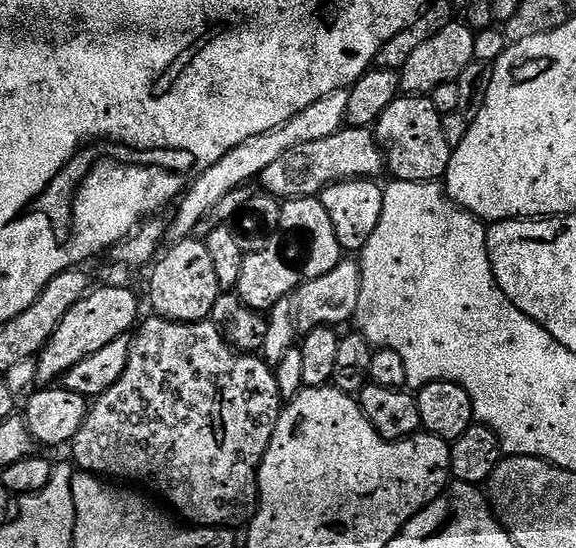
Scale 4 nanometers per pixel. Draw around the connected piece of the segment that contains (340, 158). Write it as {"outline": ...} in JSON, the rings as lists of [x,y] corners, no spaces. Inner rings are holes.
{"outline":[[[344,127],[337,130],[329,139],[317,139],[315,143],[301,143],[281,159],[269,163],[265,167],[261,184],[278,199],[293,197],[314,197],[322,194],[328,185],[337,181],[353,181],[356,179],[375,179],[385,169],[383,151],[379,148],[379,140],[370,128],[352,129]]]}

